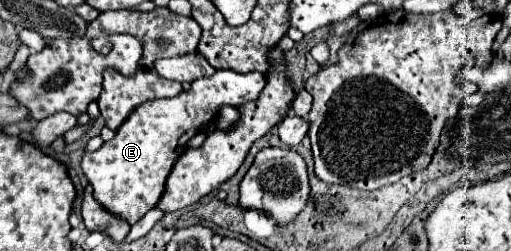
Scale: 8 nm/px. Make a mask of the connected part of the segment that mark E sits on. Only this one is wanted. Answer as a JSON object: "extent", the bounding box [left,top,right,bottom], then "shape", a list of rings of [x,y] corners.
{"extent":[81,70,265,224],"shape":[[[217,70],[209,78],[193,80],[191,88],[161,100],[149,100],[133,110],[133,114],[119,126],[115,136],[95,152],[85,152],[81,170],[93,186],[93,198],[113,216],[135,224],[147,210],[151,210],[165,188],[171,166],[183,154],[189,138],[205,132],[209,122],[217,120],[223,106],[243,106],[257,100],[265,88],[261,72],[231,72]]]}

